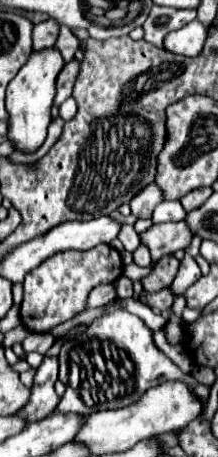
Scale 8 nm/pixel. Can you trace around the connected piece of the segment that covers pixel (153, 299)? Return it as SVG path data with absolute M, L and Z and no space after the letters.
M165 287L165 289L161 289L161 291L157 291L157 293L149 293L149 291L143 291L141 295L139 295L139 301L141 303L145 303L145 305L149 305L152 308L158 308L158 310L168 310L173 303L175 303L175 299L177 299L177 295L173 293L173 289L171 287Z

